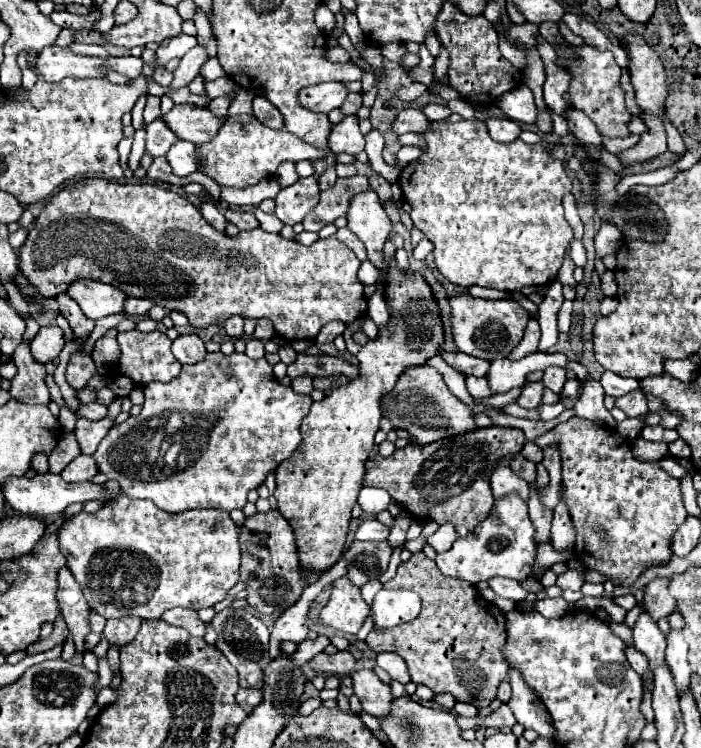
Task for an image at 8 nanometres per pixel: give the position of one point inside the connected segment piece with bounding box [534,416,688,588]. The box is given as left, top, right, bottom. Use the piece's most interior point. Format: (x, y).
(625, 511)

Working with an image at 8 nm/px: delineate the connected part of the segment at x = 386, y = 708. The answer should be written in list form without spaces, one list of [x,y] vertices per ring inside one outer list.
[[[356,670],[352,674],[354,694],[360,698],[362,710],[380,718],[390,712],[390,686],[384,684],[372,670]]]

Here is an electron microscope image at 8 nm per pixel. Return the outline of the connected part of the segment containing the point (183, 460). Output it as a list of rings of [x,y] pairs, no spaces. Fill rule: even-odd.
[[[220,352],[206,354],[206,358],[202,362],[182,366],[182,372],[174,380],[170,380],[166,384],[150,382],[148,386],[144,386],[144,394],[146,394],[146,402],[142,406],[142,412],[134,418],[128,418],[124,424],[114,424],[110,428],[110,432],[104,436],[104,440],[100,442],[98,450],[92,454],[92,458],[96,458],[96,464],[100,466],[100,474],[106,474],[108,480],[116,480],[120,484],[122,496],[126,496],[126,498],[148,498],[156,506],[160,506],[160,510],[168,510],[172,514],[180,514],[180,512],[190,510],[190,508],[220,508],[224,512],[230,512],[234,508],[244,508],[244,504],[248,502],[246,494],[250,490],[254,490],[258,484],[262,484],[266,474],[270,470],[276,470],[276,466],[282,460],[290,458],[292,452],[300,446],[300,442],[302,442],[300,422],[308,414],[310,404],[312,404],[310,396],[296,394],[290,386],[280,386],[274,372],[272,372],[272,366],[264,358],[252,360],[246,354],[236,354],[236,352],[230,356],[224,356]]]

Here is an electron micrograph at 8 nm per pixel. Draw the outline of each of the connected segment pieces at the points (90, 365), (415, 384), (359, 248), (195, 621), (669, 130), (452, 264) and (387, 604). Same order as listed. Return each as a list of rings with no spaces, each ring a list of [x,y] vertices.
[[[80,344],[80,348],[72,354],[72,358],[68,362],[66,380],[74,390],[82,390],[94,374],[96,374],[96,364],[90,356],[82,354],[82,344]]]
[[[414,366],[404,370],[394,390],[382,398],[382,416],[388,418],[394,428],[408,430],[416,444],[430,444],[476,428],[472,410],[454,394],[450,394],[442,376],[430,366]]]
[[[340,228],[338,232],[336,232],[336,238],[340,240],[340,242],[344,242],[350,250],[354,250],[354,254],[358,256],[358,260],[366,260],[366,250],[364,250],[364,244],[348,230],[348,228]]]
[[[172,608],[172,610],[166,610],[162,614],[162,620],[172,624],[172,626],[180,626],[180,628],[188,630],[192,636],[204,636],[204,632],[206,632],[206,624],[198,618],[196,610]]]
[[[664,116],[664,126],[666,126],[666,134],[668,134],[668,148],[672,154],[684,154],[684,142],[682,136],[678,134],[678,130],[672,126],[672,122]]]
[[[452,114],[452,116],[448,116],[446,120],[440,120],[440,122],[428,122],[428,128],[424,132],[418,132],[418,136],[424,138],[424,142],[426,142],[426,146],[422,150],[422,156],[416,162],[408,164],[406,172],[410,172],[410,176],[406,180],[400,178],[398,184],[402,188],[404,200],[412,206],[410,218],[412,218],[414,226],[434,244],[434,252],[432,254],[434,254],[434,264],[436,264],[438,272],[446,280],[450,280],[452,284],[458,284],[458,286],[464,286],[464,288],[472,286],[472,284],[478,284],[478,286],[496,288],[496,290],[504,290],[504,292],[520,292],[524,286],[546,286],[546,284],[552,284],[556,280],[558,268],[562,266],[564,250],[566,250],[566,246],[572,240],[572,228],[564,220],[564,210],[562,210],[562,198],[564,198],[564,194],[568,194],[572,190],[572,180],[568,178],[566,168],[564,168],[566,146],[560,144],[560,142],[556,142],[556,144],[538,142],[534,146],[528,146],[520,138],[510,142],[510,144],[500,144],[500,142],[494,142],[488,136],[486,124],[482,120],[478,120],[478,118],[464,120],[458,114]]]
[[[380,590],[372,602],[374,630],[410,622],[420,614],[420,598],[410,590]]]

